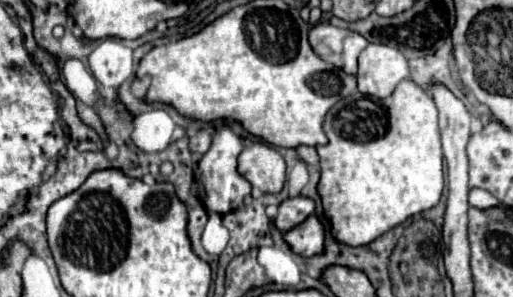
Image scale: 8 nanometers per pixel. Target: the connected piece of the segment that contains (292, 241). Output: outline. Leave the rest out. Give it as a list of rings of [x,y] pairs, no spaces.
[[[310,215],[302,225],[284,233],[284,241],[290,245],[292,253],[302,257],[312,257],[322,253],[324,247],[324,227],[316,215]]]

